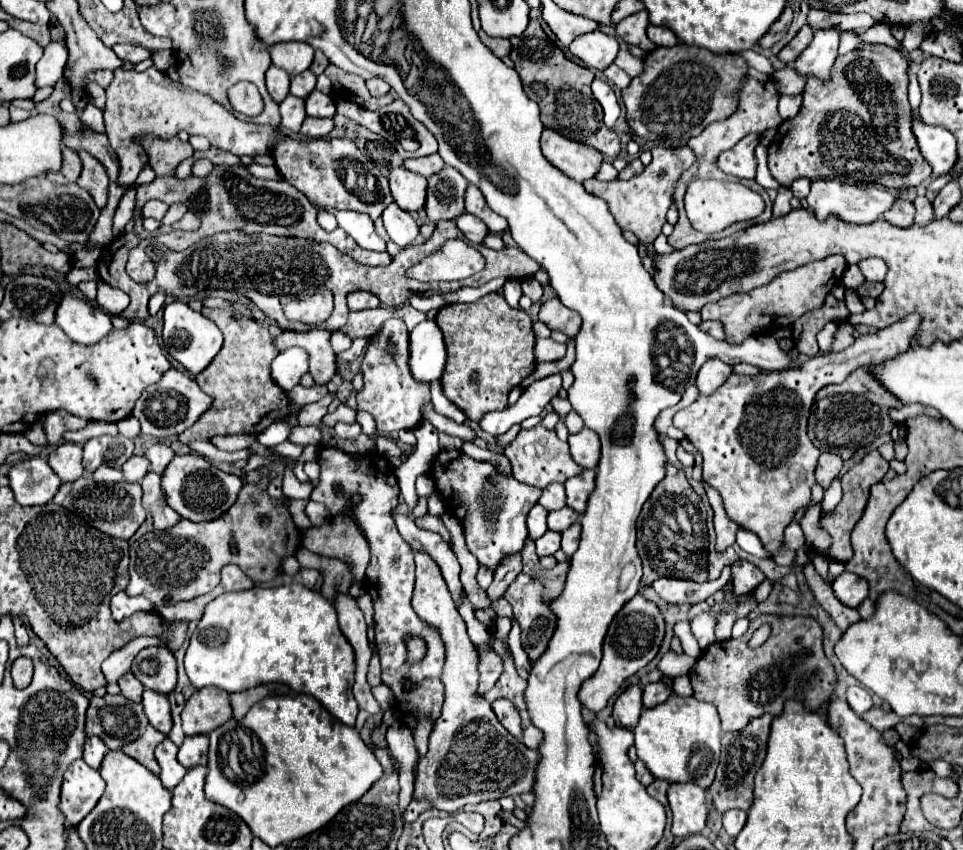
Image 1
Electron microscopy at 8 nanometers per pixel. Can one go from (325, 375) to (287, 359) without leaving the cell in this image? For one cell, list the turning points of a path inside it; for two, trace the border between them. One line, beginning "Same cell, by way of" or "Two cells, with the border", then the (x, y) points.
Two cells, with the border (279, 351), (287, 350), (288, 348), (293, 347), (304, 348), (304, 350), (306, 350), (309, 356), (309, 372)

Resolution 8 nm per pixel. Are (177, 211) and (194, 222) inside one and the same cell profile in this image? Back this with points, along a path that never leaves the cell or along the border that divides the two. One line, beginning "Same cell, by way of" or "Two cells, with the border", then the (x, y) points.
Two cells, with the border (174, 224), (177, 221), (180, 221), (181, 218), (189, 210)

